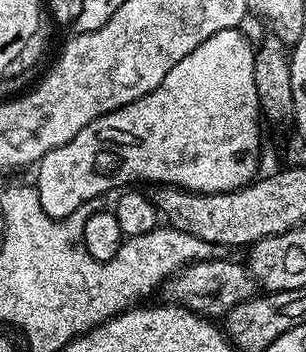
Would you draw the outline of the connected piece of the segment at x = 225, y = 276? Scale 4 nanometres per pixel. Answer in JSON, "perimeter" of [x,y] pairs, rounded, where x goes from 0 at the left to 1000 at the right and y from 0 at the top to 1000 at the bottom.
{"perimeter":[[[693,727],[667,744],[644,744],[578,770],[562,790],[529,804],[529,830],[549,861],[601,869],[670,903],[716,909],[752,881],[775,875],[775,864],[801,864],[801,852],[837,844],[840,804],[791,741],[752,744],[742,733]]]}

